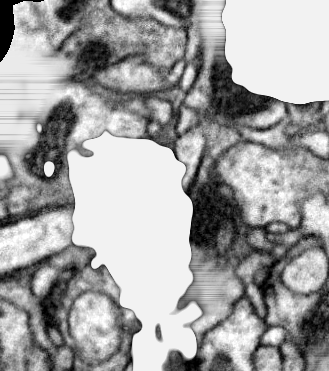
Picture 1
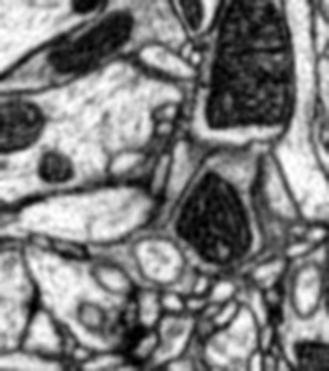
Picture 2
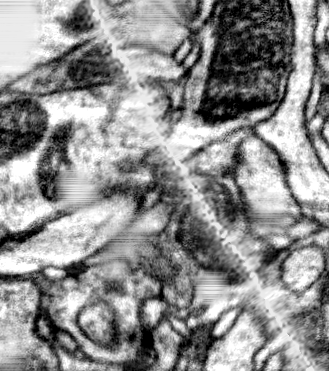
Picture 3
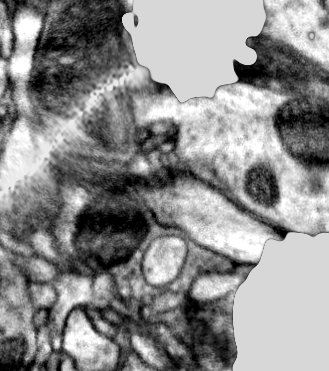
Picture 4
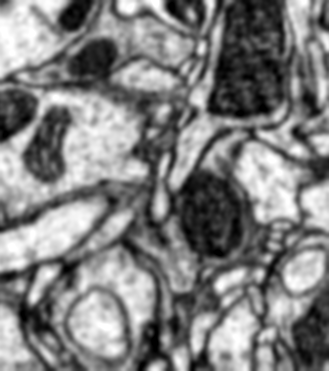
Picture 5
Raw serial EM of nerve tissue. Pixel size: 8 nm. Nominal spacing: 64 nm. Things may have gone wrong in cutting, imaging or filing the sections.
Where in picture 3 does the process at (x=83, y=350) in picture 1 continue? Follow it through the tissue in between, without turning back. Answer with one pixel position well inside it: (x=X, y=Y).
(x=97, y=321)

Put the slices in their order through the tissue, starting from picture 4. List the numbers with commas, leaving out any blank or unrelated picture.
4, 2, 3, 5, 1

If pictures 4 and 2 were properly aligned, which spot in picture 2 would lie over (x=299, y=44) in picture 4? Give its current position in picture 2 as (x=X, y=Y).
(x=21, y=44)

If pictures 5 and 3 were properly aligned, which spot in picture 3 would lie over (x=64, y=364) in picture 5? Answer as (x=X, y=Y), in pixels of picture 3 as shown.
(x=75, y=363)

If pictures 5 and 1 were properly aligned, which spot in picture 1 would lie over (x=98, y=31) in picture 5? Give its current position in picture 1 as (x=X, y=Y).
(x=95, y=26)

